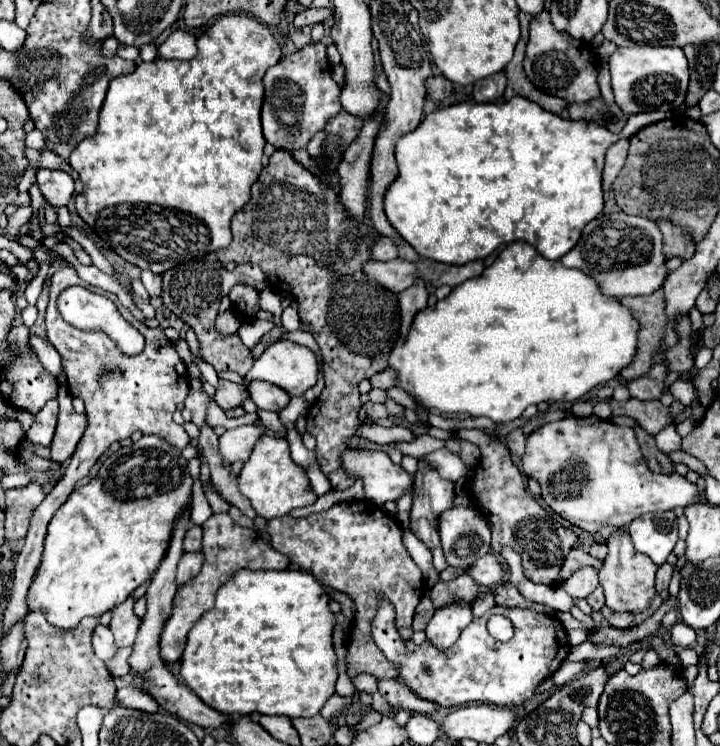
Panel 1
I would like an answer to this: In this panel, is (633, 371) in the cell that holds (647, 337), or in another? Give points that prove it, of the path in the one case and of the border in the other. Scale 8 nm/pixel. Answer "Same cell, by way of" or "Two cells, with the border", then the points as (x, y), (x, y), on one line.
Same cell, by way of (643, 355)

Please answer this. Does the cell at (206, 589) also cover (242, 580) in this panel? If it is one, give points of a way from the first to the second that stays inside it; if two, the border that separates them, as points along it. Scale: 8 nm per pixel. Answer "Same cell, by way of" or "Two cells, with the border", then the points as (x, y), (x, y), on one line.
Two cells, with the border (187, 640), (188, 632), (200, 619), (200, 616), (215, 606), (218, 588), (224, 582), (227, 582), (234, 572), (241, 569), (255, 571), (288, 569)

